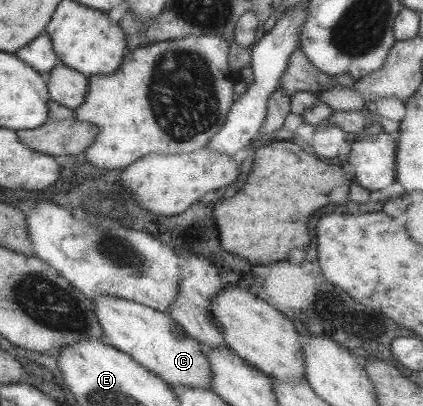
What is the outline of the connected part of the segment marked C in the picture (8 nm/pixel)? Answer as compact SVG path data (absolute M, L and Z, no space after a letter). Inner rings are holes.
M99 294L91 303L103 329L104 340L111 347L126 353L133 361L169 385L212 389L211 367L207 363L205 349L165 312L109 294Z

